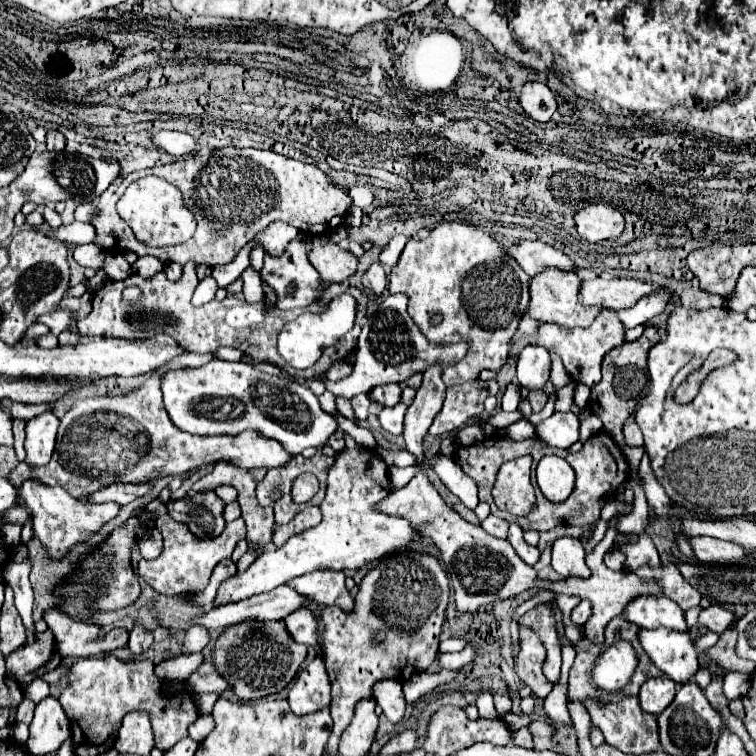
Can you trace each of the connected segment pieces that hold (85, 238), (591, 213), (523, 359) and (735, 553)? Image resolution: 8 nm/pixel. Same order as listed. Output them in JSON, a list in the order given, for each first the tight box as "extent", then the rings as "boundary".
[{"extent":[47,221,96,245],"boundary":[[[74,221],[72,224],[62,225],[58,229],[50,231],[47,236],[65,243],[83,245],[94,242],[96,231],[89,223]]]},{"extent":[574,204,624,242],"boundary":[[[590,204],[574,216],[578,234],[588,242],[616,240],[624,230],[624,216],[608,204]]]},{"extent":[518,346,550,390],"boundary":[[[526,346],[518,358],[518,382],[528,390],[542,390],[550,376],[550,354],[542,346]]]},{"extent":[690,536,746,564],"boundary":[[[696,536],[696,538],[690,538],[690,546],[694,552],[694,558],[700,564],[728,564],[728,562],[746,560],[746,550],[734,542]]]}]

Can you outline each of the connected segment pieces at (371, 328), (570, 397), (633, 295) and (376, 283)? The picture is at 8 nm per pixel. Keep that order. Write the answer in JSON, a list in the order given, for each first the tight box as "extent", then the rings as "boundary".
[{"extent":[318,294,468,400],"boundary":[[[406,294],[386,296],[384,302],[380,304],[380,308],[366,320],[366,324],[360,332],[360,338],[358,338],[358,346],[356,346],[358,348],[356,356],[360,356],[360,360],[354,364],[354,372],[348,378],[332,382],[324,374],[318,376],[334,396],[344,396],[346,400],[350,400],[356,394],[368,394],[372,388],[376,388],[380,384],[404,382],[408,376],[412,376],[416,372],[424,372],[432,364],[450,366],[466,356],[466,350],[468,350],[466,342],[446,344],[446,346],[430,344],[420,334],[418,326],[412,322],[412,318],[408,316],[406,304],[408,304]]]},{"extent":[555,382,576,411],"boundary":[[[570,382],[566,384],[562,390],[556,392],[557,398],[555,402],[555,411],[569,411],[574,404],[574,387],[576,383]]]},{"extent":[580,276,656,310],"boundary":[[[598,276],[594,280],[582,280],[580,302],[584,306],[602,306],[610,310],[622,310],[634,306],[642,296],[654,292],[656,288],[642,280],[626,278],[606,278]]]},{"extent":[362,262,386,296],"boundary":[[[380,262],[372,264],[364,272],[364,276],[362,276],[362,288],[366,292],[370,292],[372,296],[382,296],[384,288],[386,288],[386,272],[384,272],[384,268],[382,268]]]}]

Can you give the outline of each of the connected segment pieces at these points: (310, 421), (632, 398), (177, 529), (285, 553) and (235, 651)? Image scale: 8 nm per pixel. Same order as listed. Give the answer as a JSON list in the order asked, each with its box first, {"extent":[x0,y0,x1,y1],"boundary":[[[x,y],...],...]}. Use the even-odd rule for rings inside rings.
[{"extent":[162,360,338,456],"boundary":[[[212,360],[196,370],[176,370],[168,372],[162,380],[164,392],[164,408],[170,414],[172,424],[182,432],[198,434],[198,436],[214,436],[214,434],[240,434],[242,430],[254,430],[264,438],[276,440],[288,454],[298,456],[304,448],[320,448],[326,440],[338,430],[338,424],[330,414],[326,414],[318,398],[304,384],[290,382],[280,376],[268,376],[264,372],[254,370],[252,364],[242,362],[224,362]],[[208,398],[238,398],[244,404],[244,414],[240,418],[228,420],[228,424],[218,420],[204,420],[196,416],[196,406]]]},{"extent":[590,326,660,448],"boundary":[[[646,326],[644,334],[638,340],[624,342],[624,344],[616,346],[614,350],[610,350],[602,362],[602,380],[592,388],[590,410],[602,420],[602,424],[604,424],[602,430],[608,432],[608,436],[612,436],[612,440],[616,440],[620,444],[620,448],[626,448],[622,424],[634,414],[634,410],[642,398],[642,390],[649,380],[646,356],[650,352],[650,348],[656,346],[658,342],[660,342],[658,330],[654,326]]]},{"extent":[138,514,246,596],"boundary":[[[168,514],[158,516],[154,520],[154,526],[164,536],[164,550],[162,550],[160,558],[156,558],[156,560],[150,560],[150,562],[142,560],[138,564],[138,574],[158,594],[164,594],[164,596],[176,596],[176,594],[186,594],[186,592],[202,592],[208,586],[208,580],[212,576],[214,566],[220,560],[230,558],[236,542],[246,538],[246,524],[244,524],[242,518],[238,518],[234,522],[228,522],[222,536],[206,538],[206,540],[198,540],[196,536],[192,536],[192,532],[188,530],[186,524],[180,524],[180,522],[172,520]]]},{"extent":[214,432,418,606],"boundary":[[[346,432],[344,440],[346,450],[336,454],[334,466],[328,472],[326,498],[320,504],[320,526],[292,536],[280,548],[266,548],[264,554],[256,558],[244,572],[236,572],[226,578],[218,586],[214,606],[240,602],[244,598],[270,592],[276,586],[314,570],[358,570],[372,560],[410,548],[412,540],[418,536],[410,522],[372,510],[378,500],[384,500],[392,492],[390,478],[386,476],[388,466],[374,452],[360,450],[354,438],[350,438]]]},{"extent":[214,620,306,700],"boundary":[[[282,620],[278,622],[244,622],[230,626],[220,634],[216,640],[216,650],[214,650],[214,664],[224,674],[224,678],[232,684],[232,692],[240,700],[256,700],[270,696],[274,692],[280,692],[286,688],[292,678],[298,672],[298,666],[306,658],[306,646],[296,644],[290,634],[286,632]],[[218,648],[224,648],[224,658]],[[242,670],[244,670],[244,690],[242,690]]]}]

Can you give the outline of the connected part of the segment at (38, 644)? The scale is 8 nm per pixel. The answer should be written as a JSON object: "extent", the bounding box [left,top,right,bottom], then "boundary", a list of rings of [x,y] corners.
{"extent":[6,632,52,680],"boundary":[[[44,632],[38,634],[36,640],[28,640],[26,646],[18,648],[16,652],[12,652],[6,658],[6,670],[8,676],[20,680],[24,674],[44,666],[48,662],[48,658],[52,656],[52,632]]]}

